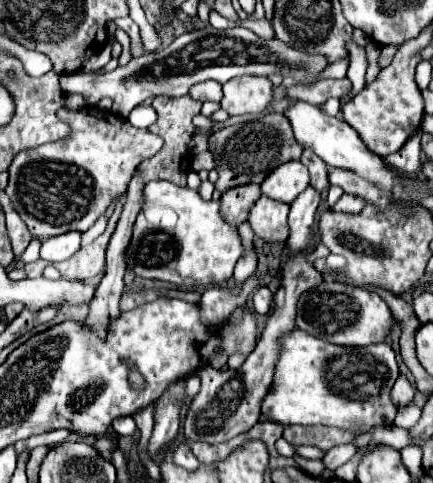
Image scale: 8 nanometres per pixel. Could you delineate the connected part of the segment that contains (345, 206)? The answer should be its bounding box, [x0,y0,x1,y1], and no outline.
[333,194,365,212]

